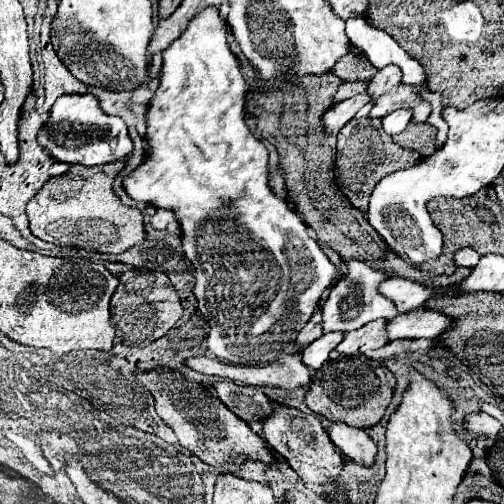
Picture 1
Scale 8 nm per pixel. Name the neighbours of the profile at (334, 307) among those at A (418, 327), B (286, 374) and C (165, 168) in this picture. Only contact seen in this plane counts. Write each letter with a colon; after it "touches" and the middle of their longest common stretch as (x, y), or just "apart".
A: touches (395, 317)
B: apart
C: touches (329, 289)

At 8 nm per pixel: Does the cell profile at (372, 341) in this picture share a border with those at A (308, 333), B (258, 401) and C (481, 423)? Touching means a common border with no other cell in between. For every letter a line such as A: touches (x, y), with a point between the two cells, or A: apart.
A: apart
B: apart
C: apart

